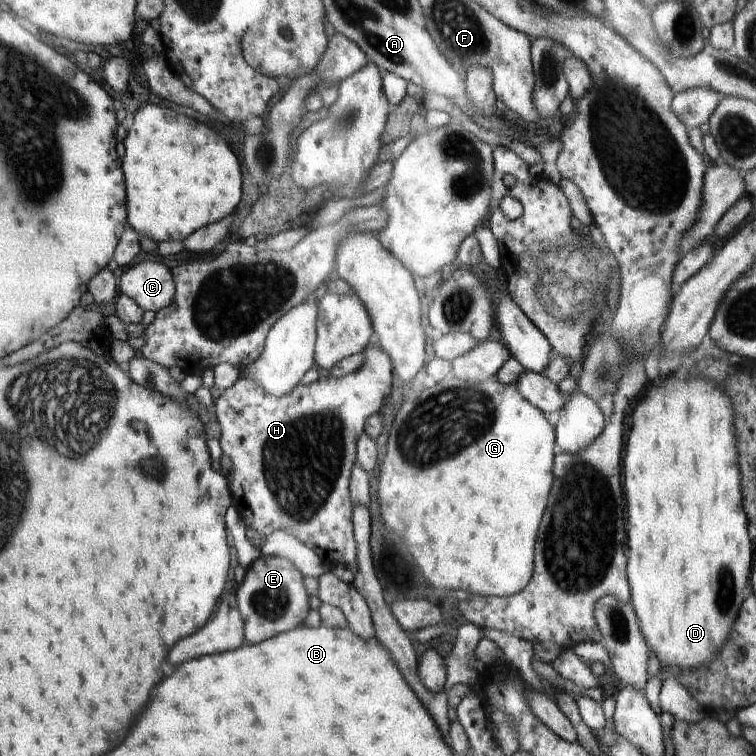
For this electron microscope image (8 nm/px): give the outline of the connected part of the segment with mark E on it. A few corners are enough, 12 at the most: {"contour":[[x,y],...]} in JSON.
{"contour":[[260,555],[235,592],[246,642],[304,624],[303,574]]}

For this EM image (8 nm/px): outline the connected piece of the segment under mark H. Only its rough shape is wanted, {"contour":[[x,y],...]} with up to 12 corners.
{"contour":[[394,369],[214,408],[246,526],[356,560],[349,480]]}

